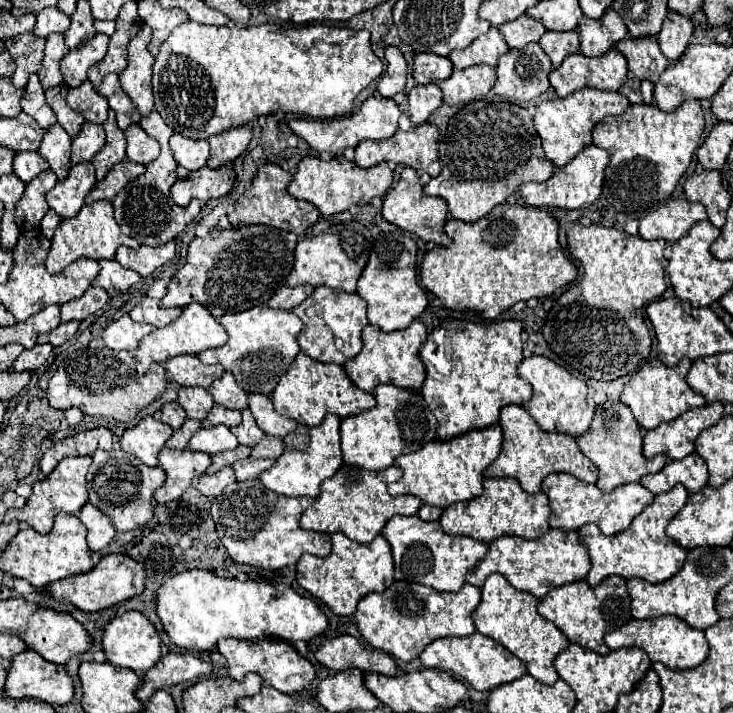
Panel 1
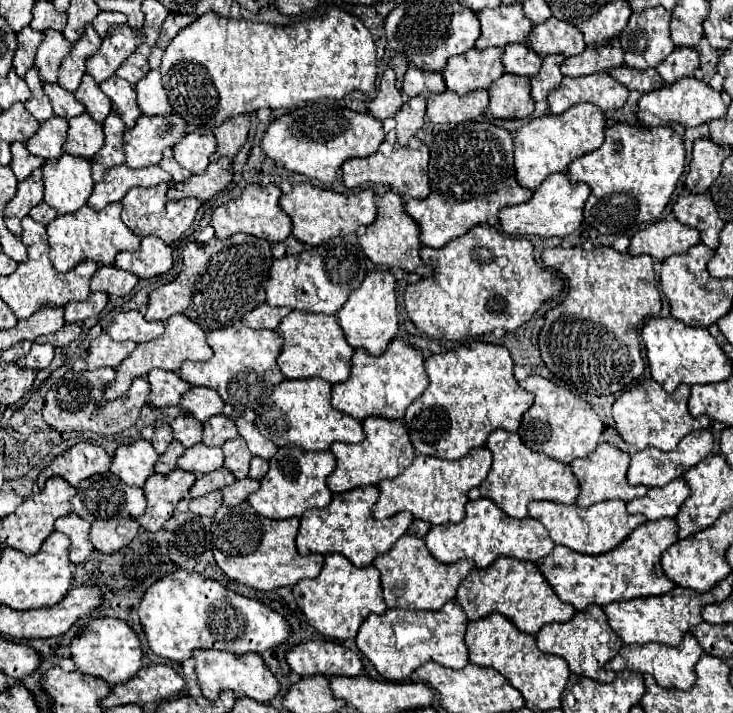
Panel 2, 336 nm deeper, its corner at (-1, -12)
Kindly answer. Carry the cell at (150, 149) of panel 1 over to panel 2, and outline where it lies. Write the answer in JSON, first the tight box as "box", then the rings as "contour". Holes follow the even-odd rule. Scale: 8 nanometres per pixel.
{"box":[124,112,188,168],"contour":[[[176,112],[170,116],[140,116],[134,128],[124,132],[126,166],[144,168],[158,164],[162,152],[178,144],[186,134],[188,122]]]}

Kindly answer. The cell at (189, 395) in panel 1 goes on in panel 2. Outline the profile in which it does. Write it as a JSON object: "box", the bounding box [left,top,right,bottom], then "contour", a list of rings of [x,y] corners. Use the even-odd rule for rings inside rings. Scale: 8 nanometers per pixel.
{"box":[170,414,202,448],"contour":[[[180,414],[170,422],[174,440],[178,440],[184,448],[190,448],[202,440],[202,424],[194,420],[190,414]]]}

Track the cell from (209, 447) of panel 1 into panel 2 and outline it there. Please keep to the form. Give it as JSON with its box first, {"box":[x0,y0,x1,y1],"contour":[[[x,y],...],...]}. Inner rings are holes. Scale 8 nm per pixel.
{"box":[178,444,222,476],"contour":[[[196,444],[178,458],[178,468],[186,472],[194,472],[196,476],[208,474],[212,470],[222,468],[222,450],[220,448],[208,448],[204,444]]]}

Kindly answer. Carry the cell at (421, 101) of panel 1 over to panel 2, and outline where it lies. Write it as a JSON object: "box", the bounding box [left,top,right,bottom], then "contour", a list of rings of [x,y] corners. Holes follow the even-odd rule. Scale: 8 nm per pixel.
{"box":[394,96,426,146],"contour":[[[414,96],[410,98],[394,116],[396,120],[396,136],[398,144],[406,146],[410,138],[422,128],[424,124],[424,112],[426,112],[426,98],[424,96]]]}

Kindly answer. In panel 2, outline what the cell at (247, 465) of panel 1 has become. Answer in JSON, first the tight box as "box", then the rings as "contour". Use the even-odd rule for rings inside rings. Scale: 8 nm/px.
{"box":[222,478,260,506],"contour":[[[250,478],[236,480],[232,486],[222,488],[224,506],[236,506],[236,504],[244,502],[244,500],[246,500],[252,492],[256,492],[258,488],[260,488],[260,482],[258,482],[258,480],[250,480]]]}

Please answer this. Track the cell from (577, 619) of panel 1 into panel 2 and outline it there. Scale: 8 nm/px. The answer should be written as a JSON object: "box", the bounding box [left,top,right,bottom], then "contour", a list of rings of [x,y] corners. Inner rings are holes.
{"box":[536,606,622,682],"contour":[[[588,606],[586,612],[580,614],[576,612],[574,618],[564,624],[552,622],[542,626],[542,630],[536,634],[536,644],[542,652],[564,658],[568,662],[570,672],[578,676],[586,676],[598,682],[612,682],[616,678],[616,674],[606,670],[604,664],[618,654],[618,650],[622,648],[622,640],[618,640],[618,636],[610,630],[600,606]]]}

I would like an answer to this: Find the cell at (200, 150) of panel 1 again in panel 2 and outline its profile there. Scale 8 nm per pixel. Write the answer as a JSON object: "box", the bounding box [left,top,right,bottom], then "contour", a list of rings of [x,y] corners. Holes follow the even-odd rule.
{"box":[174,132,216,174],"contour":[[[190,132],[174,146],[174,160],[192,174],[202,174],[210,164],[210,154],[214,150],[216,140],[212,132]]]}

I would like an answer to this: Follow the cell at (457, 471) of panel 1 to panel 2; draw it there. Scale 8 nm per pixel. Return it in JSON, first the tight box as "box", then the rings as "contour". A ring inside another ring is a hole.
{"box":[372,448,492,524],"contour":[[[474,448],[460,460],[440,460],[432,456],[416,456],[412,464],[396,478],[382,480],[378,484],[380,498],[372,506],[372,516],[382,520],[390,518],[396,512],[408,510],[414,518],[426,520],[430,524],[448,524],[448,522],[460,522],[464,514],[464,506],[468,502],[468,490],[482,484],[482,480],[488,476],[488,470],[492,466],[492,454],[488,448]]]}

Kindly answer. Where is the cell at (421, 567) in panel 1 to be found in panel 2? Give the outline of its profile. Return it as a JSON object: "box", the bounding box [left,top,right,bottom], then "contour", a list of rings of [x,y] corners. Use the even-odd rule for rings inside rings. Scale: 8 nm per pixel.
{"box":[374,536,474,610],"contour":[[[402,536],[394,542],[388,554],[376,556],[374,566],[380,572],[384,602],[388,608],[404,608],[404,610],[440,610],[448,600],[456,596],[458,584],[468,576],[474,568],[472,560],[458,560],[454,564],[442,566],[434,560],[422,538],[416,536]]]}

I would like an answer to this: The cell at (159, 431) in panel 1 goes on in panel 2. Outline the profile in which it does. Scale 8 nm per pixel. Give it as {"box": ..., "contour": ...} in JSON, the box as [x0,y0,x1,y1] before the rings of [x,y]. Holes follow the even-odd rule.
{"box":[110,440,158,488],"contour":[[[136,440],[126,446],[118,446],[112,458],[110,472],[118,476],[128,486],[142,488],[146,478],[154,474],[154,464],[158,462],[158,454],[146,440]]]}

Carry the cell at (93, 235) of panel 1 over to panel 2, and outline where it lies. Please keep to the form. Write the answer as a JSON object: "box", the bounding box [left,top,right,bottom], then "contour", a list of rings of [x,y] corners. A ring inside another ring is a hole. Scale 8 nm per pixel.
{"box":[48,202,140,272],"contour":[[[114,202],[104,210],[94,210],[84,206],[72,214],[56,216],[48,226],[48,244],[50,244],[50,260],[58,272],[68,272],[82,260],[94,260],[98,266],[110,266],[114,256],[122,250],[138,250],[140,236],[134,234],[120,218],[122,204]]]}

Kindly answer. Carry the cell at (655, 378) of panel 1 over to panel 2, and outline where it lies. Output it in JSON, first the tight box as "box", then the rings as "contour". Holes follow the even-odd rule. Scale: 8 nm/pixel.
{"box":[612,378,706,452],"contour":[[[652,378],[640,380],[632,388],[624,390],[612,404],[612,418],[616,422],[616,432],[628,446],[634,446],[636,450],[658,448],[670,452],[678,446],[678,442],[686,434],[690,434],[692,430],[706,428],[702,416],[700,418],[690,416],[688,396],[690,396],[690,386],[686,384],[680,384],[672,394],[668,394],[656,380]]]}

